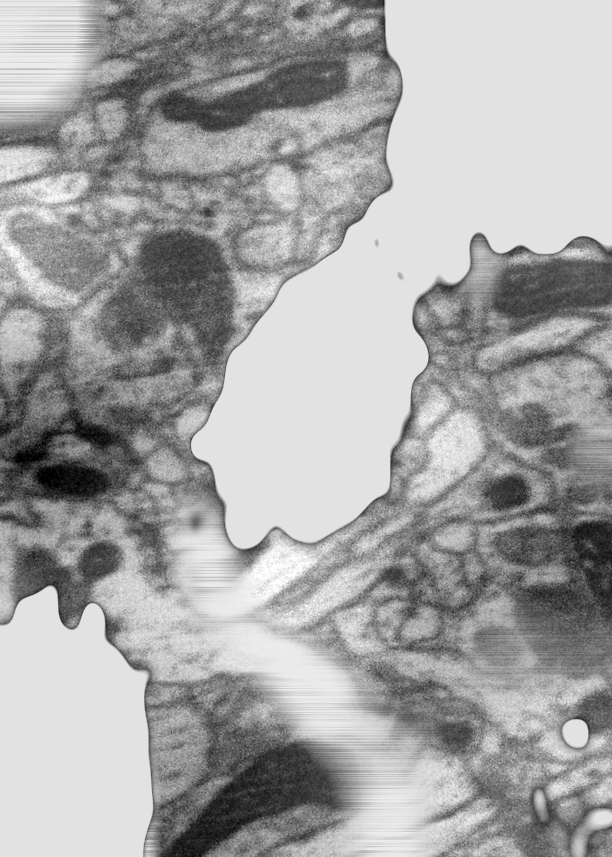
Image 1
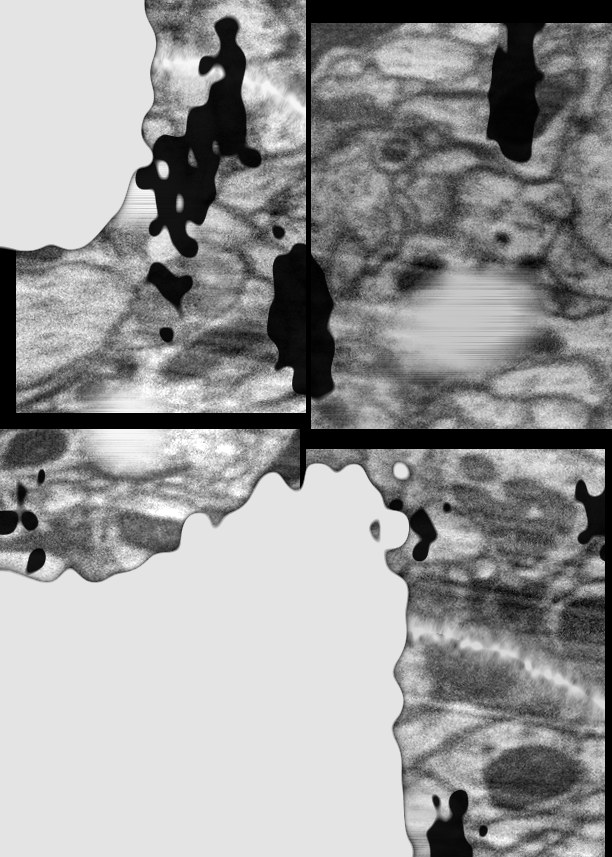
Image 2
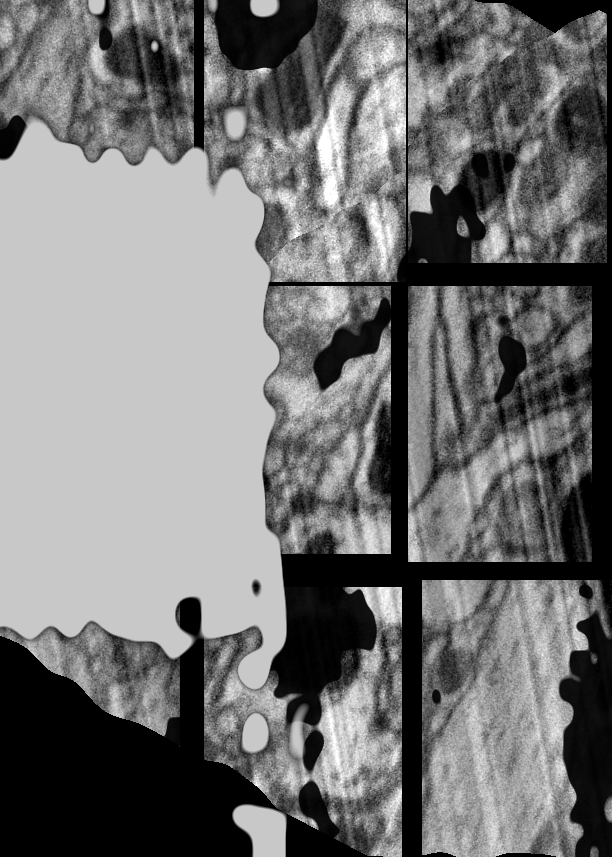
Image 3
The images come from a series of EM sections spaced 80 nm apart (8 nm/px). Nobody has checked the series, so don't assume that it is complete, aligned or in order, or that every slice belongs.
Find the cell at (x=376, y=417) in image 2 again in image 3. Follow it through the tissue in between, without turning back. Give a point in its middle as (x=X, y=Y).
(x=384, y=217)

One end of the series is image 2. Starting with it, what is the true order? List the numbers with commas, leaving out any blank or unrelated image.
2, 1, 3

